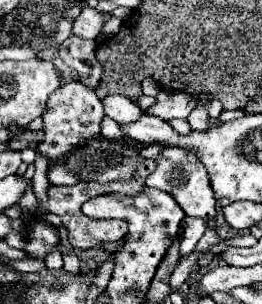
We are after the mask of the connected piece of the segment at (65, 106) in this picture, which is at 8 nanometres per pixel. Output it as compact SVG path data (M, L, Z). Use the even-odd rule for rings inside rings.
M67 82L63 86L59 86L51 94L51 98L47 102L47 112L43 114L45 138L37 146L37 152L49 164L53 164L55 160L59 160L65 154L69 154L73 148L79 148L81 142L97 138L101 134L103 116L105 116L103 114L103 104L101 104L101 100L97 98L97 94L93 90L85 88L81 82Z

